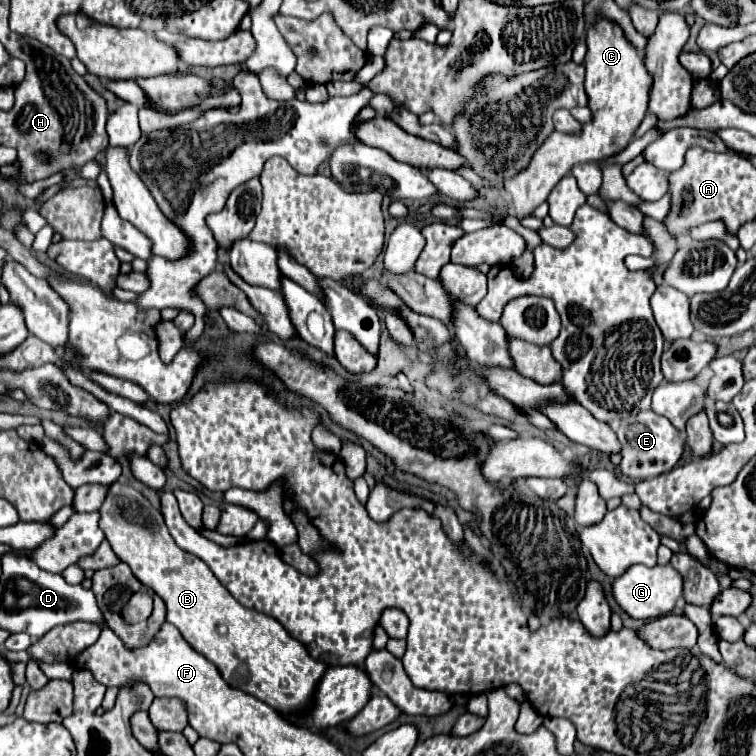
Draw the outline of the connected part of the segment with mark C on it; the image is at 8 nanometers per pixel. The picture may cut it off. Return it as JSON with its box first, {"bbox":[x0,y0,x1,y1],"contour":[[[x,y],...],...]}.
{"bbox":[504,14,652,220],"contour":[[[596,14],[594,22],[586,32],[588,52],[584,58],[586,66],[586,94],[590,110],[594,114],[592,124],[582,126],[582,134],[552,132],[548,140],[534,152],[528,168],[516,172],[504,180],[504,190],[510,196],[510,206],[518,220],[532,216],[532,212],[548,198],[560,176],[566,176],[578,162],[600,162],[628,146],[636,128],[648,112],[648,100],[652,90],[652,76],[644,66],[644,58],[626,40],[624,30],[606,16]]]}

